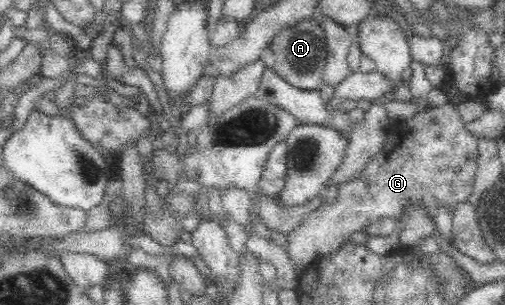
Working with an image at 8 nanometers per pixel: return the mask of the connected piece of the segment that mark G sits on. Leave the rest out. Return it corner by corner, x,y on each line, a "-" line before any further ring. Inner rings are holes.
450,102
442,106
431,107
430,109
424,109
419,113
415,113
413,117
409,117
405,121
398,121
397,123
392,123
388,127
384,142
382,143
382,148
370,159
365,162
365,165
359,170
358,176
347,180
345,183
339,185
338,191
339,196
332,202
326,202
318,211
311,213
303,223
300,229
297,229
294,233
288,236
288,249
290,259
293,262
293,266
301,268
305,271
308,264
311,264
317,257
322,259
329,259
331,255
335,255
345,243
349,242
349,237
351,234
359,231
363,231
367,225
375,223
378,220
391,220
395,223
399,223
404,219
406,212
408,210
415,210
417,212
420,208
423,208
423,212
429,217
435,217
437,215
437,209
439,207
445,207
449,209
451,214
453,214
463,203
468,202
468,198
473,192
473,187
475,186
475,177
477,173
477,165
479,165
479,142
477,138
472,136
465,127
464,121
458,114
458,110
455,108
454,104

